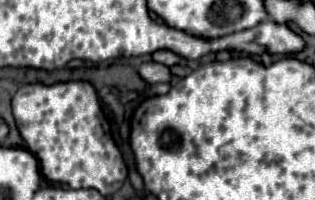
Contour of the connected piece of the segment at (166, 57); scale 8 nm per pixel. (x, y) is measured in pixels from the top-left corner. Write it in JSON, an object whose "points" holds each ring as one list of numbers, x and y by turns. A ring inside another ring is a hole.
{"points":[[157,50,157,52,151,54,151,58,153,58,155,62,165,64,165,66,175,66,175,64,179,64,179,60,181,60,181,56,177,56,177,54,171,52,171,50]]}

